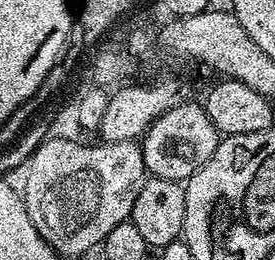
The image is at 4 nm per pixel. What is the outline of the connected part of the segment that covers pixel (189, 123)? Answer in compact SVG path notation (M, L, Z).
M200 102L180 103L160 115L140 140L145 170L155 179L188 181L211 157L211 153L215 153L218 142L219 133L215 125L211 125L211 117L207 117L204 106Z

